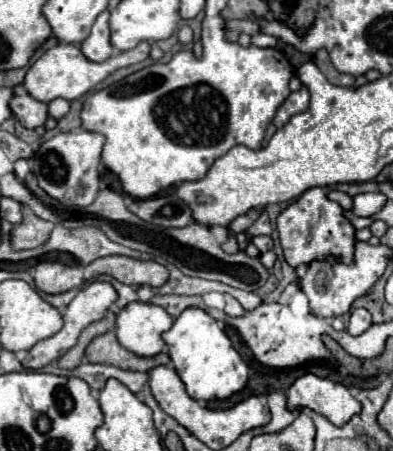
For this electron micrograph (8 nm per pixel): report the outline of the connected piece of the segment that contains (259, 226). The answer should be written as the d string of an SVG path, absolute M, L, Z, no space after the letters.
M262 211L260 217L252 223L252 227L246 231L250 237L256 237L256 235L270 235L272 233L272 225L270 225L270 219L268 219L268 213Z

